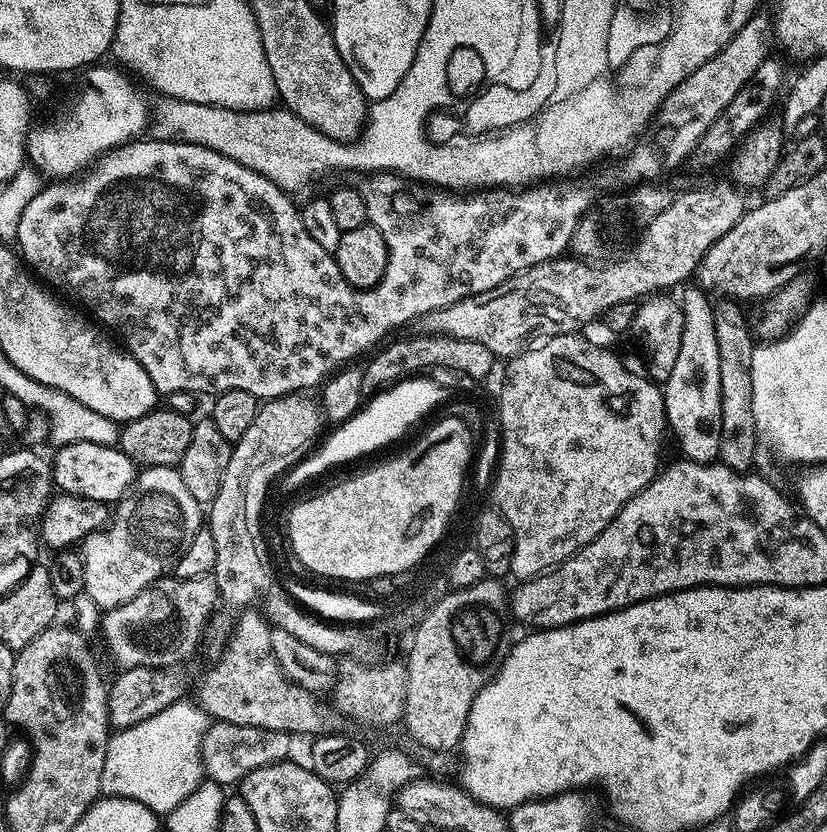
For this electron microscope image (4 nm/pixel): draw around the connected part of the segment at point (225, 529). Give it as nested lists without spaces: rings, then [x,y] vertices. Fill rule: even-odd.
[[[293,394],[278,396],[275,400],[261,403],[258,414],[255,415],[253,425],[246,429],[240,440],[232,446],[230,466],[226,466],[226,474],[222,478],[222,486],[218,498],[207,509],[207,527],[214,534],[214,548],[216,550],[216,565],[212,567],[211,575],[214,577],[216,587],[221,597],[228,596],[232,604],[248,606],[256,596],[256,591],[263,584],[272,580],[272,572],[268,569],[268,556],[264,553],[264,540],[260,537],[260,515],[264,512],[264,499],[268,496],[268,487],[272,479],[283,477],[295,464],[299,464],[309,455],[313,447],[312,436],[320,432],[322,425],[322,409],[315,399],[308,394]]]

